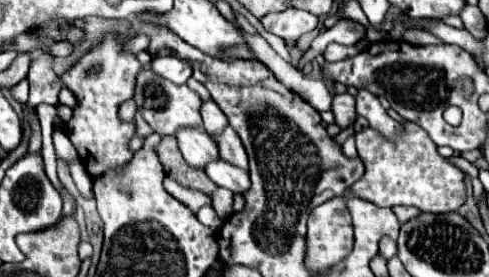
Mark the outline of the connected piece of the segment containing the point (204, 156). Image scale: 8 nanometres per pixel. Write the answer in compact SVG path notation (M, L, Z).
M180 129L178 147L190 167L204 169L210 161L220 159L218 143L204 129Z

